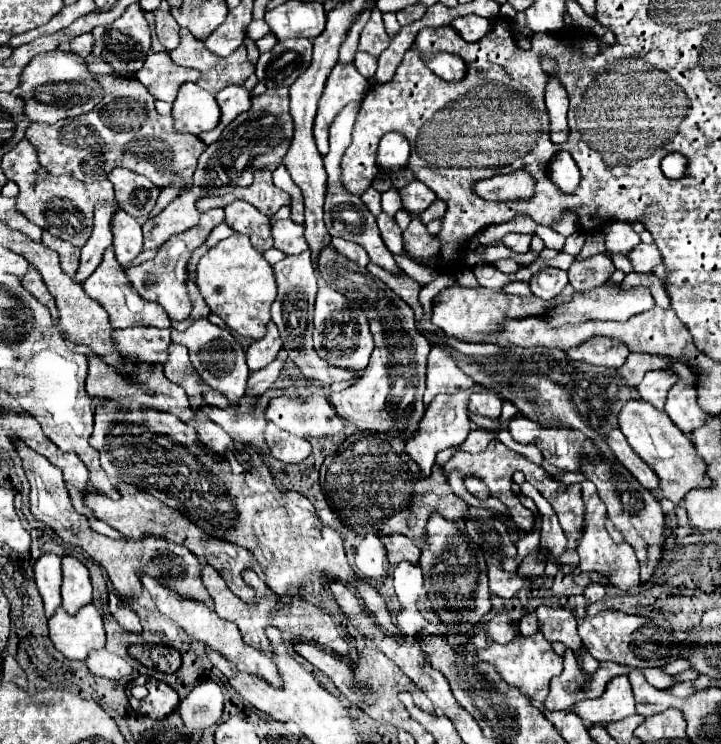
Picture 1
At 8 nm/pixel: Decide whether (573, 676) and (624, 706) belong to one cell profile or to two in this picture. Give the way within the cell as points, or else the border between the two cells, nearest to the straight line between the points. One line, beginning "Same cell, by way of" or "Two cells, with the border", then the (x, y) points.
Two cells, with the border (573, 709), (576, 703), (600, 698), (602, 693), (606, 691), (608, 683), (621, 675)

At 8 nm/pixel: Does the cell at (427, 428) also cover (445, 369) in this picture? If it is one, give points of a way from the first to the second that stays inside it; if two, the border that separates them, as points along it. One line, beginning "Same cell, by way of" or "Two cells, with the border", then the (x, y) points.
Two cells, with the border (426, 406), (428, 406), (436, 398), (436, 395), (451, 395), (457, 393), (458, 391), (469, 389), (470, 387), (473, 387), (475, 384)

